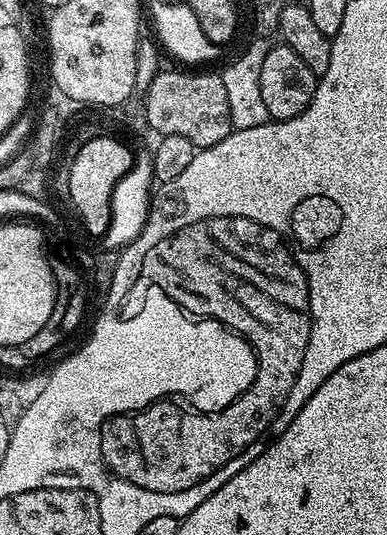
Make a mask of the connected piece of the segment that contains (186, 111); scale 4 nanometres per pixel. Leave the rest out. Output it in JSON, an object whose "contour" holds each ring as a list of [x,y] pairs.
{"contour":[[[170,69],[160,71],[156,79],[152,79],[152,87],[144,95],[144,121],[155,129],[155,134],[184,135],[195,150],[207,149],[220,139],[224,139],[234,129],[232,115],[228,111],[228,91],[224,91],[224,83],[217,72],[198,73],[202,71],[186,71],[177,73]]]}

